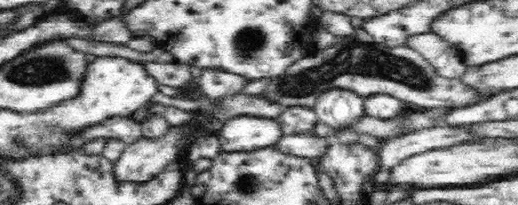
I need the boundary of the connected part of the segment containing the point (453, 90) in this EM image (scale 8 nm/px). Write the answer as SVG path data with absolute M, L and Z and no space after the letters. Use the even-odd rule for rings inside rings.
M362 28L353 29L349 36L338 36L328 47L289 66L283 74L271 78L265 84L260 96L283 108L311 108L315 106L321 92L332 88L352 90L365 98L375 94L389 94L402 100L405 105L419 109L467 107L477 104L479 98L464 86L460 78L441 78L415 47L399 45L389 48L376 43Z

